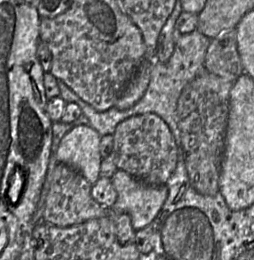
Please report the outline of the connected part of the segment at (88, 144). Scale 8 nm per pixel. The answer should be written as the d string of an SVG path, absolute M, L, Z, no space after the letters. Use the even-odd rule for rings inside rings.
M78 125L61 139L56 152L58 163L80 172L93 185L99 178L101 135L89 125Z

